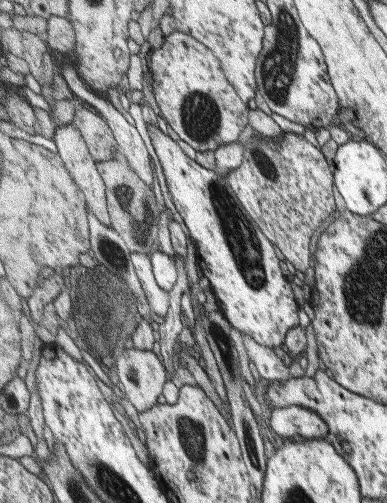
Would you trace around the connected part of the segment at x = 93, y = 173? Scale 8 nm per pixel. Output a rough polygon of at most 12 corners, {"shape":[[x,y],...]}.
{"shape":[[56,129],[58,153],[86,193],[88,209],[106,225],[106,183],[82,132]]}

